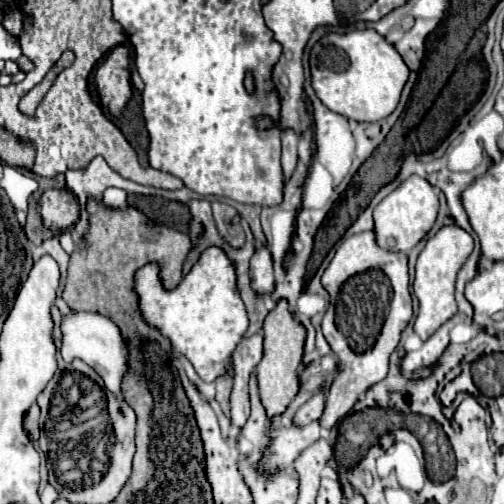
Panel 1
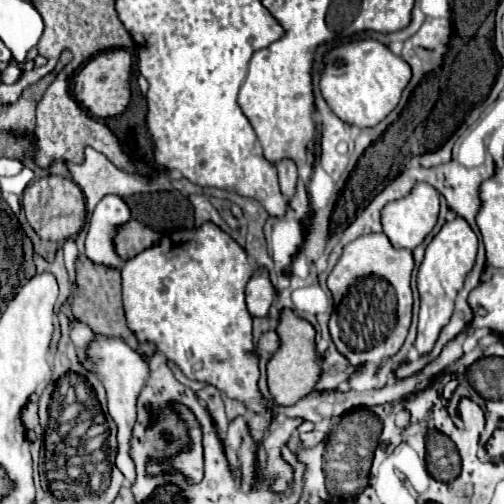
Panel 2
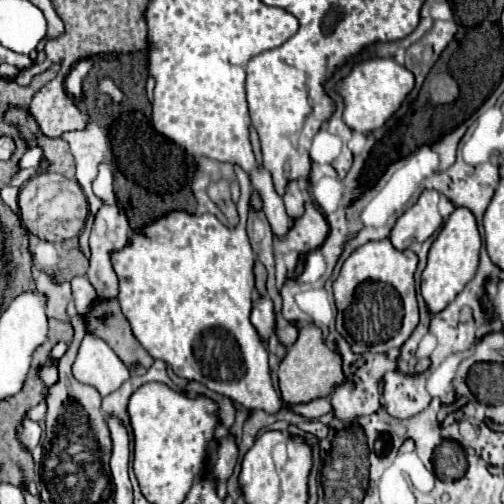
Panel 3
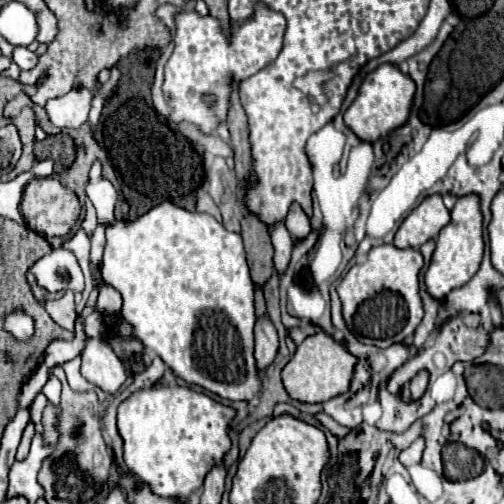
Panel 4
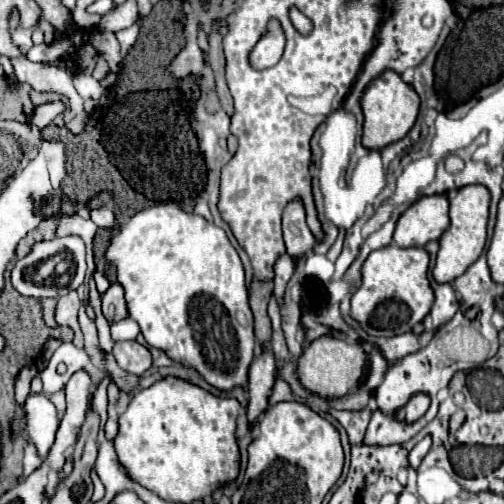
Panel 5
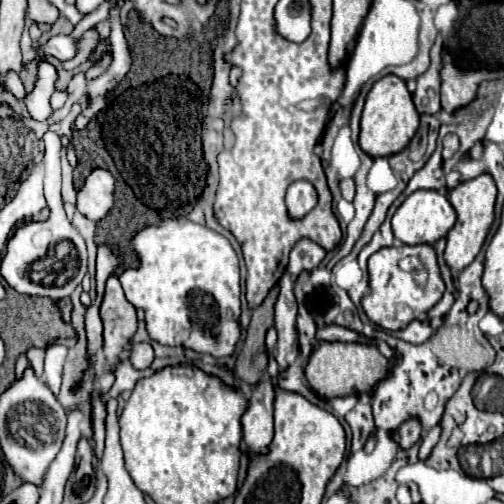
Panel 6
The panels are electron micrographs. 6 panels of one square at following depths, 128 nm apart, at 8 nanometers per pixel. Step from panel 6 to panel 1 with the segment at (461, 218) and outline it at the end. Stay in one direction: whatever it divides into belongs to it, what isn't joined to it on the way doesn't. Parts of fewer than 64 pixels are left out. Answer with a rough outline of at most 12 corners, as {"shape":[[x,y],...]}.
{"shape":[[456,224],[416,262],[414,330],[428,340],[456,314],[454,282],[474,248]]}

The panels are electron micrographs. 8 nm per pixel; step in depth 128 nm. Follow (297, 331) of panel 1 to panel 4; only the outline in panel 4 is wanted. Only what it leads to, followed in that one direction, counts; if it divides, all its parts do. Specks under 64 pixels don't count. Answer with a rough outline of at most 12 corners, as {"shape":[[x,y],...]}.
{"shape":[[318,330],[282,370],[290,398],[326,402],[350,388],[356,358]]}

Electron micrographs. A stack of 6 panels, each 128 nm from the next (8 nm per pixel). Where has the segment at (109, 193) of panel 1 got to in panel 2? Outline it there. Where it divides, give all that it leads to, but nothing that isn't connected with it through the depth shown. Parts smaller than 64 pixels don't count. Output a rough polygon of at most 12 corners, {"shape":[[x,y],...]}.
{"shape":[[116,194],[98,202],[86,236],[86,256],[96,264],[120,268],[112,238],[130,220]]}

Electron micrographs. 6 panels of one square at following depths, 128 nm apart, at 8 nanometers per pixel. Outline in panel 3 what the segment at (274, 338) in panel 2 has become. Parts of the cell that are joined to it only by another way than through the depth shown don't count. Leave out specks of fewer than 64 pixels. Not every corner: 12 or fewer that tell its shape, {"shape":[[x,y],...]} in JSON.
{"shape":[[292,322],[278,324],[276,338],[286,348],[298,338]]}

